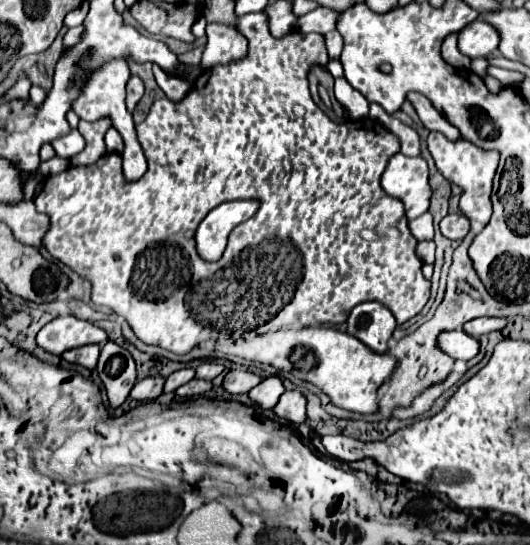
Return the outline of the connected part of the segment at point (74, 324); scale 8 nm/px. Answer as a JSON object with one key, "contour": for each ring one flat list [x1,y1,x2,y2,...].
{"contour":[[61,315,49,321,37,333,37,345,49,353,61,355,63,351,83,347,89,343,103,343,107,341,107,333,75,315]]}

